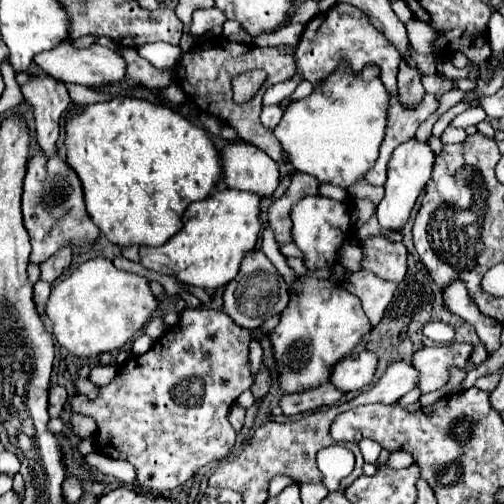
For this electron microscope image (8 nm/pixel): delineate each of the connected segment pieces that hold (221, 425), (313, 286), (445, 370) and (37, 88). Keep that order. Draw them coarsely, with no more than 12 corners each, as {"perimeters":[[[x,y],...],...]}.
{"perimeters":[[[185,310],[73,412],[155,492],[235,444],[249,332]],[[295,204],[307,274],[269,334],[279,390],[327,384],[371,332],[331,280],[349,204]],[[471,344],[431,346],[413,354],[421,394],[449,382],[467,368]],[[31,74],[21,86],[33,106],[37,144],[57,152],[69,94],[61,80]]]}

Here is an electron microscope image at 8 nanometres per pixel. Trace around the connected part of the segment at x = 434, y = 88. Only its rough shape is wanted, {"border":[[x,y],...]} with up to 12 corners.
{"border":[[439,74],[423,76],[429,94],[441,96],[453,90],[453,82]]}

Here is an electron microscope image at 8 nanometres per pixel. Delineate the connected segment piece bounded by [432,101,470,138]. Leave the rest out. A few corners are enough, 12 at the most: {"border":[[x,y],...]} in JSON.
{"border":[[460,102],[439,117],[432,134],[440,138],[449,123],[470,107]]}

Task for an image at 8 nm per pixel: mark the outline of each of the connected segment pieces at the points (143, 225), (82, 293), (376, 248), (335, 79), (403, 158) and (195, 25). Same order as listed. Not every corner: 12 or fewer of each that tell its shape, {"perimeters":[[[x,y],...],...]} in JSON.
{"perimeters":[[[117,94],[67,164],[117,246],[163,246],[221,178],[209,134]],[[83,262],[47,318],[77,356],[121,348],[157,308],[147,276]],[[383,236],[361,242],[365,270],[401,282],[407,248]],[[347,60],[275,136],[295,170],[347,190],[379,158],[391,94]],[[415,138],[395,148],[385,196],[383,230],[401,232],[433,170],[429,144]],[[215,6],[193,12],[189,34],[203,36],[227,18]]]}

